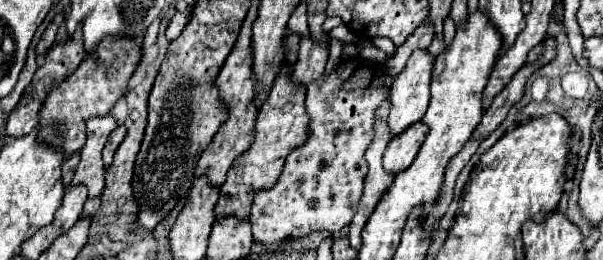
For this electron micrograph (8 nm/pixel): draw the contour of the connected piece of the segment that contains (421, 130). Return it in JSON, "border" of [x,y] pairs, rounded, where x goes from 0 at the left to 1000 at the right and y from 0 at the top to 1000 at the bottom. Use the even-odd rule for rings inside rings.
{"border":[[[682,477],[665,523],[652,531],[635,592],[635,646],[645,669],[662,669],[688,615],[698,538],[705,538],[705,477]]]}

